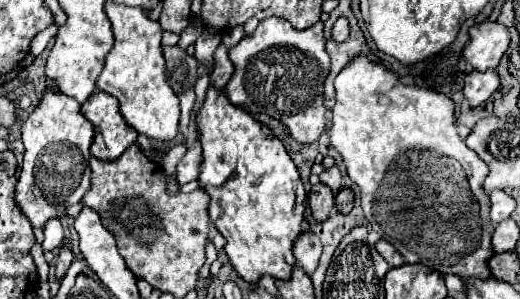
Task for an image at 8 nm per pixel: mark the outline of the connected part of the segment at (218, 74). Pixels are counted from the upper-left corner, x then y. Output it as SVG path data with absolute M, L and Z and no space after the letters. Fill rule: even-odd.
M219 44L219 48L215 50L215 70L211 74L211 86L217 90L223 90L231 74L233 74L233 64L227 56L227 46Z

